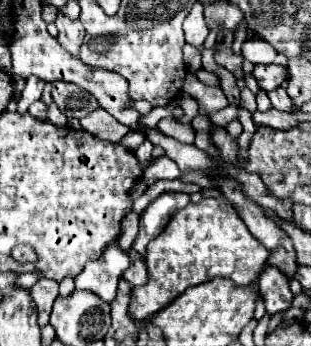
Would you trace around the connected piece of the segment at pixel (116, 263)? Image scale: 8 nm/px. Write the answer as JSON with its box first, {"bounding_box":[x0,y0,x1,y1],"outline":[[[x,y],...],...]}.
{"bounding_box":[75,244,129,302],"outline":[[[119,244],[109,246],[99,262],[89,262],[83,272],[75,278],[77,290],[89,290],[97,294],[103,302],[113,302],[117,296],[117,284],[129,266],[129,256],[121,252]]]}

